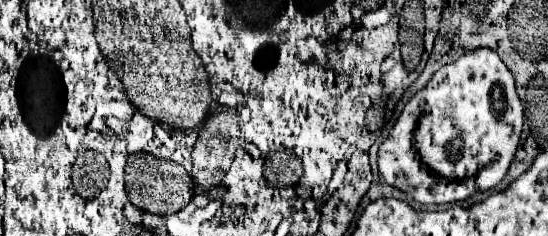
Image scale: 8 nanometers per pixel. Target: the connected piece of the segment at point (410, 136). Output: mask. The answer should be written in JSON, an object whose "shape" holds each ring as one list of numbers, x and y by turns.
{"shape":[[476,48,456,62,442,66,426,88,418,90,404,106,388,138,378,150,378,170,386,184,420,204,452,204,474,192,494,188,510,168,524,122,522,102,514,88,512,72,492,48]]}

